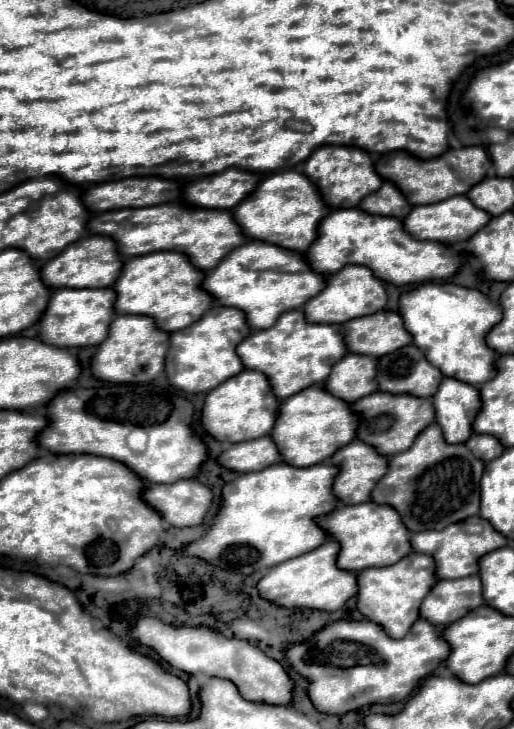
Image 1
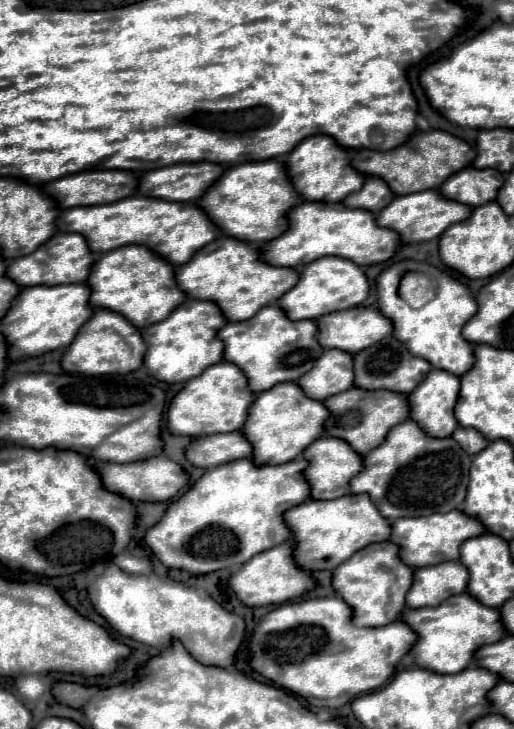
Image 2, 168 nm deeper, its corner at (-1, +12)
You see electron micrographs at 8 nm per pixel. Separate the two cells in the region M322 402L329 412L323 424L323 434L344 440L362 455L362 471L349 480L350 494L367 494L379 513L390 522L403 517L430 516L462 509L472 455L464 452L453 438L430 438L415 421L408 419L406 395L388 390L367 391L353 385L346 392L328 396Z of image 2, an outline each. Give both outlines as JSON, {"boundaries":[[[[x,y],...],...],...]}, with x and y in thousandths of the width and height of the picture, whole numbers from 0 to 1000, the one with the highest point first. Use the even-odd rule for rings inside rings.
{"boundaries":[[[[691,528],[673,538],[638,543],[626,550],[640,571],[628,582],[628,595],[642,601],[661,601],[696,623],[708,624],[724,615],[745,608],[753,594],[770,582],[794,576],[794,554],[790,542],[772,540],[755,535],[704,535]]],[[[794,575],[761,587],[745,608],[733,615],[724,615],[720,620],[704,624],[704,634],[704,646],[679,658],[679,676],[714,678],[753,715],[765,716],[784,709],[837,708],[899,698],[918,624],[903,620],[881,601],[837,601],[807,578]]]]}

